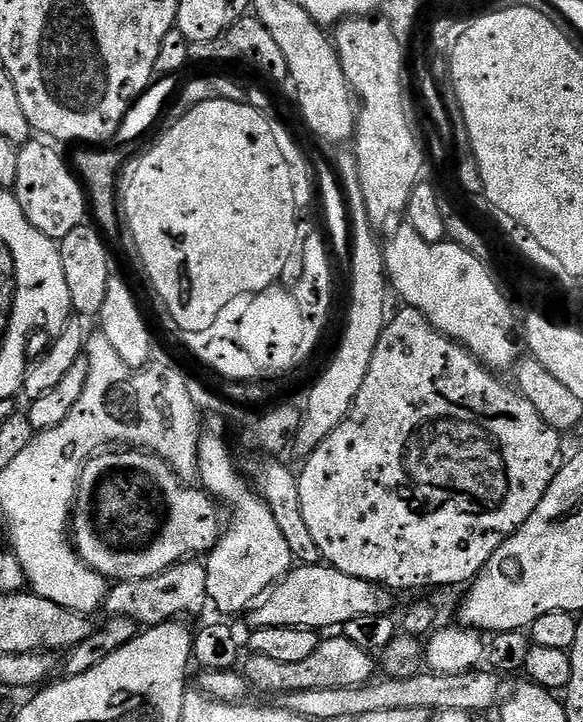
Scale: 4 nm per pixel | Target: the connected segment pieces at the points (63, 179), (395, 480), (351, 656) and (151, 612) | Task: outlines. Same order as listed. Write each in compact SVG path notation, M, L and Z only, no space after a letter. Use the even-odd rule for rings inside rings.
M29 142L18 154L18 178L14 195L22 214L46 238L59 242L86 220L86 193L73 169L51 148L48 142ZM85 212L85 216L84 216Z
M404 306L401 309L401 312L393 320L391 317L384 325L382 338L378 338L378 346L374 346L374 358L370 358L370 370L366 370L366 379L358 389L358 398L354 398L354 406L350 406L350 414L346 414L346 418L340 423L338 430L333 430L326 438L322 438L322 442L318 446L318 450L314 450L314 454L306 457L303 461L304 469L298 472L297 482L303 521L306 522L310 536L314 538L314 544L323 556L323 563L342 570L342 574L350 574L354 578L362 578L366 582L380 584L396 594L399 594L399 592L416 592L419 588L452 588L455 584L465 583L464 585L467 585L475 580L478 573L486 566L486 562L490 562L494 550L498 550L498 546L502 546L502 542L506 542L506 538L514 535L522 526L522 522L526 522L526 518L530 518L530 514L534 514L534 510L538 510L538 502L542 502L546 490L550 490L550 482L554 482L554 478L559 474L560 467L564 465L566 459L564 448L560 445L561 433L556 432L550 426L546 426L546 422L542 422L538 410L534 410L534 406L530 406L530 402L519 390L513 387L511 383L508 383L509 385L503 384L496 377L499 375L495 371L485 368L467 348L463 348L456 341L451 340L449 336L442 335L417 308Z
M332 634L329 638L321 639L318 650L305 658L303 662L277 662L274 658L265 656L247 657L243 661L242 675L249 689L260 692L273 692L276 698L294 690L338 690L339 688L358 688L373 679L372 671L378 668L373 653L362 650L362 646L354 646L343 634Z
M185 558L150 578L117 580L108 589L102 608L108 616L125 616L140 626L165 624L167 620L180 620L200 612L209 603L206 590L206 570L196 558Z

